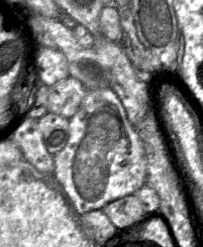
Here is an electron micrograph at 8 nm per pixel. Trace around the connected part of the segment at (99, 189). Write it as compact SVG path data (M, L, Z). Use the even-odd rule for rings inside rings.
M110 87L87 91L78 111L69 119L67 144L53 156L53 175L79 215L102 210L116 199L135 194L146 184L143 143Z

